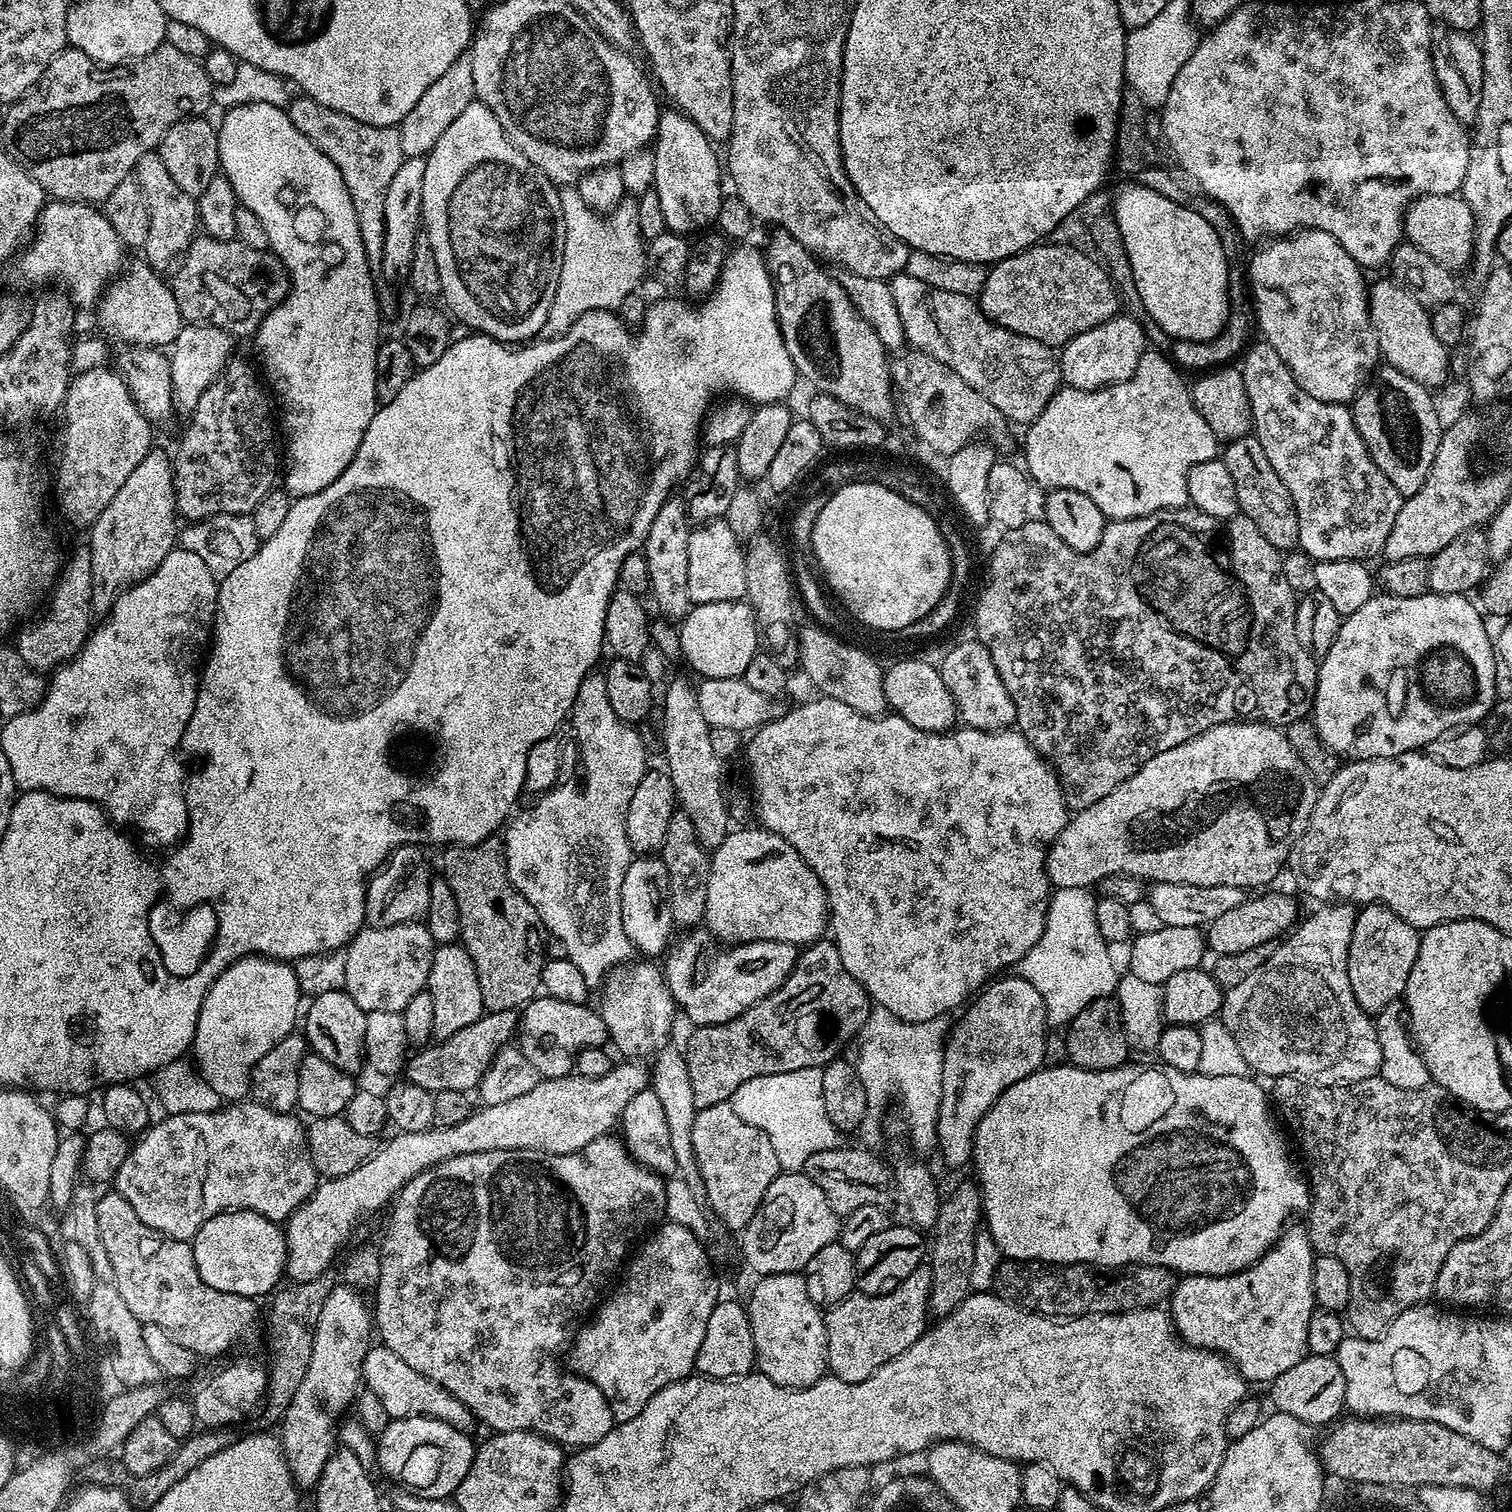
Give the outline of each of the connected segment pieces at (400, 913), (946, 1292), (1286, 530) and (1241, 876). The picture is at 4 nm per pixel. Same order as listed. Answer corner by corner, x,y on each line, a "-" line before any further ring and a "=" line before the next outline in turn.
415,847
396,848
386,863
368,877
364,890
364,924
369,928
385,928
399,924
411,924
427,917
430,906
430,886
434,879
426,865
420,861
=
975,1183
960,1184
949,1196
947,1193
941,1199
936,1226
930,1232
932,1277
928,1310
933,1317
943,1318
950,1315
972,1292
970,1274
974,1266
976,1233
982,1228
983,1210
984,1201
980,1199
980,1190
=
1249,434
1237,440
1227,441
1222,448
1222,459
1226,462
1226,470
1230,470
1230,478
1234,478
1240,512
1249,516
1254,526
1258,526
1262,538
1266,538
1270,546
1281,550
1295,549
1300,542
1296,507
1282,478
1274,474
1274,466
1270,466
1266,450
1262,450
1258,438
=
1241,718
1231,720
1229,724
1219,724
1186,742
1182,746
1174,746
1170,750
1162,750
1154,754
1126,782
1114,786
1110,794
1098,798
1094,806
1081,808
1069,819
1068,825
1056,836
1056,841
1048,847
1048,857
1044,869
1048,871
1048,879
1053,889
1086,888
1099,885
1102,878
1112,875
1128,875
1139,877
1144,882
1158,883
1189,883
1190,886
1234,886
1245,890
1260,890
1268,884
1288,863
1292,855
1294,842
1306,830
1310,814
1316,805
1318,785
1316,780
1306,770
1302,758
1290,746
1287,731
1281,730
1275,724
1266,724
1258,720

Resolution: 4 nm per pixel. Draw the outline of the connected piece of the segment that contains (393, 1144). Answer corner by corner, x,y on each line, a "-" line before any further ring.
620,1063
610,1070
610,1074
602,1074
602,1078
597,1080
575,1074
553,1080
537,1079
534,1090
526,1090
526,1094
510,1098
510,1102
477,1107
465,1120
458,1122
458,1126
432,1126
422,1132
397,1131
396,1136
390,1137
385,1144
381,1143
372,1157
350,1170
350,1174
317,1183
307,1202
293,1210
284,1228
284,1241
288,1244
287,1279
300,1284
321,1277
336,1251
355,1230
360,1216
376,1211
384,1203
387,1205
414,1177
446,1158
486,1150
570,1154
582,1151
599,1136
609,1135
626,1110
626,1102
650,1084
647,1063

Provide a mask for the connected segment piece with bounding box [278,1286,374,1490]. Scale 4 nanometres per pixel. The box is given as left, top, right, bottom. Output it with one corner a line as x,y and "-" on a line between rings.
333,1287
314,1330
309,1369
278,1421
280,1448
292,1481
301,1490
315,1489
322,1466
338,1444
338,1419
332,1412
351,1409
362,1384
362,1362
374,1340
374,1312
357,1289

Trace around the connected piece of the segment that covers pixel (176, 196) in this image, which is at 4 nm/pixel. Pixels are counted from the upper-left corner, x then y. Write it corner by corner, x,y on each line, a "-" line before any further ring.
148,152
137,162
134,179
142,190
142,198
150,214
150,234
146,234
142,252
148,255
145,256
146,263
156,269
157,273
164,274
179,261
192,243
192,237
197,235
200,222
196,209
197,197
186,194
186,190
181,190
174,183
174,178
170,178
166,166
162,166
162,158
156,152

